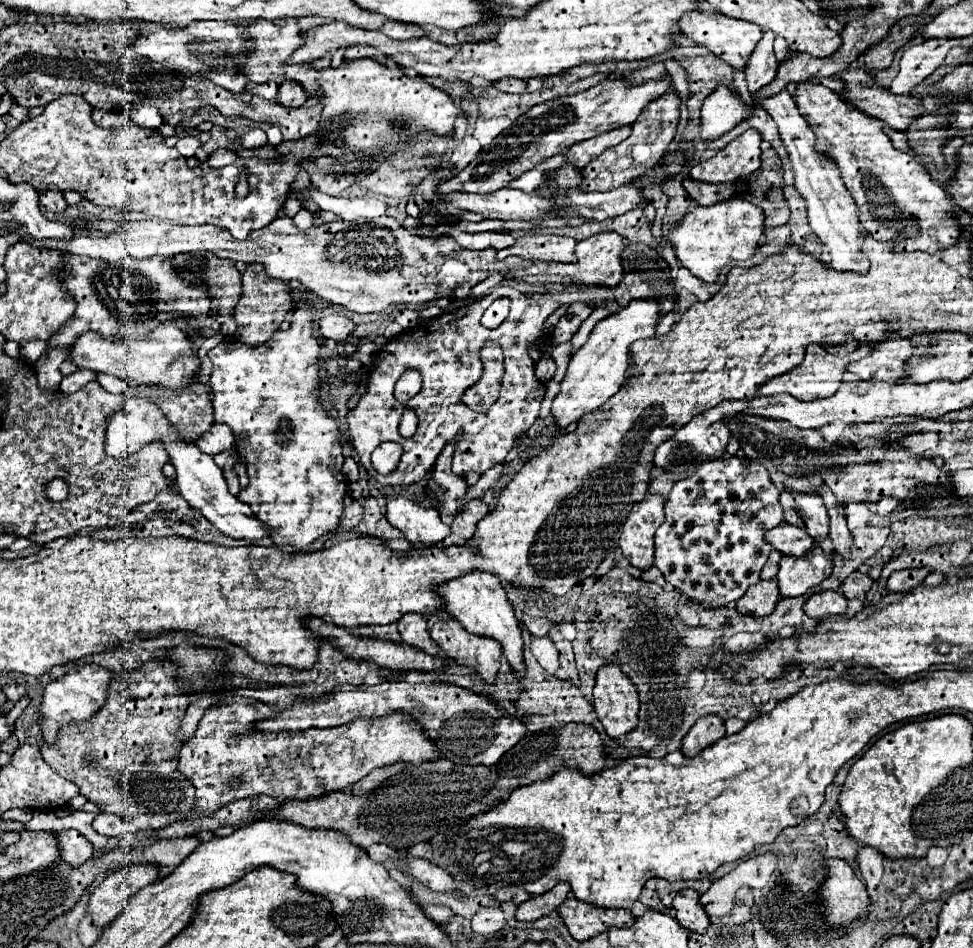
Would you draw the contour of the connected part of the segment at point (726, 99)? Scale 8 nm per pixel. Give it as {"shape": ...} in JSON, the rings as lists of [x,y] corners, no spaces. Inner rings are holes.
{"shape":[[[724,84],[704,100],[700,112],[700,140],[712,142],[722,134],[730,132],[742,120],[748,120],[752,106],[748,106],[734,90]]]}

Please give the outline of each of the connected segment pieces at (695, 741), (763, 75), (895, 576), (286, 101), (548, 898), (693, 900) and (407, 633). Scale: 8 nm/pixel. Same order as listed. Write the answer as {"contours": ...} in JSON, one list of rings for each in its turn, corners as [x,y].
{"contours":[[[[714,714],[704,716],[702,720],[698,720],[690,728],[686,738],[682,740],[682,754],[684,756],[696,756],[706,746],[720,740],[724,734],[726,734],[726,728],[724,728],[724,720],[720,716],[714,716]]],[[[764,32],[764,42],[756,44],[754,52],[750,54],[750,60],[746,62],[744,74],[748,82],[748,90],[756,92],[758,88],[770,84],[776,76],[779,62],[776,59],[773,42],[774,32]]],[[[910,568],[910,570],[898,570],[892,572],[892,576],[886,582],[888,592],[908,592],[910,588],[916,588],[924,582],[928,576],[928,568]]],[[[286,80],[286,82],[280,84],[280,88],[278,88],[278,104],[296,108],[296,106],[304,106],[306,100],[308,100],[308,96],[306,96],[306,92],[299,83]]],[[[558,882],[552,890],[548,890],[546,894],[540,896],[532,896],[526,902],[522,902],[516,910],[516,920],[538,920],[542,916],[546,916],[548,912],[556,910],[568,896],[570,892],[570,884],[566,882]]],[[[680,890],[674,898],[674,910],[676,910],[676,920],[690,932],[706,932],[708,928],[708,914],[704,912],[700,904],[700,894],[696,890]]],[[[406,614],[398,620],[398,630],[402,636],[402,642],[408,646],[416,646],[428,654],[440,654],[438,646],[428,634],[428,622],[422,614]]]]}

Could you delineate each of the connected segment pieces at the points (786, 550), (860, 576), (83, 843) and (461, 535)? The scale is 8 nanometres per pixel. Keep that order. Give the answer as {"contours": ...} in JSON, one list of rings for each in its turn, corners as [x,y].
{"contours":[[[[780,524],[766,532],[766,542],[772,544],[774,550],[786,556],[802,556],[812,548],[814,538],[810,538],[806,528],[792,526],[792,524]]],[[[856,570],[856,572],[852,572],[852,574],[842,582],[840,590],[842,590],[842,594],[844,594],[848,600],[852,600],[852,598],[864,600],[864,596],[866,596],[866,592],[868,592],[870,586],[872,586],[872,578],[870,578],[868,574]]],[[[64,830],[64,832],[56,832],[56,838],[60,842],[60,856],[66,864],[78,868],[82,866],[86,860],[94,858],[94,848],[92,844],[78,834],[76,830]]],[[[470,500],[462,506],[462,510],[456,514],[454,524],[452,524],[452,532],[450,536],[446,536],[446,540],[442,540],[444,546],[452,546],[452,544],[466,544],[472,534],[476,524],[488,514],[488,506],[482,500]]]]}

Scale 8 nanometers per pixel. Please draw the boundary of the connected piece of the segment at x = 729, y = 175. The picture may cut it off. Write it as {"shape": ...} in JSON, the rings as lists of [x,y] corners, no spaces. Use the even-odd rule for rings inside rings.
{"shape":[[[746,130],[712,158],[692,166],[690,178],[702,182],[734,182],[752,174],[760,166],[760,142],[762,136],[758,130]]]}

